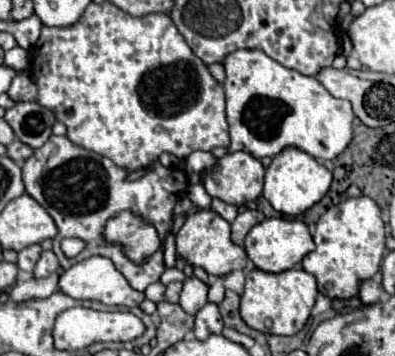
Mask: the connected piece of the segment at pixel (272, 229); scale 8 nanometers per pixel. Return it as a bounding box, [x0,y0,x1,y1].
[245,218,315,272]

